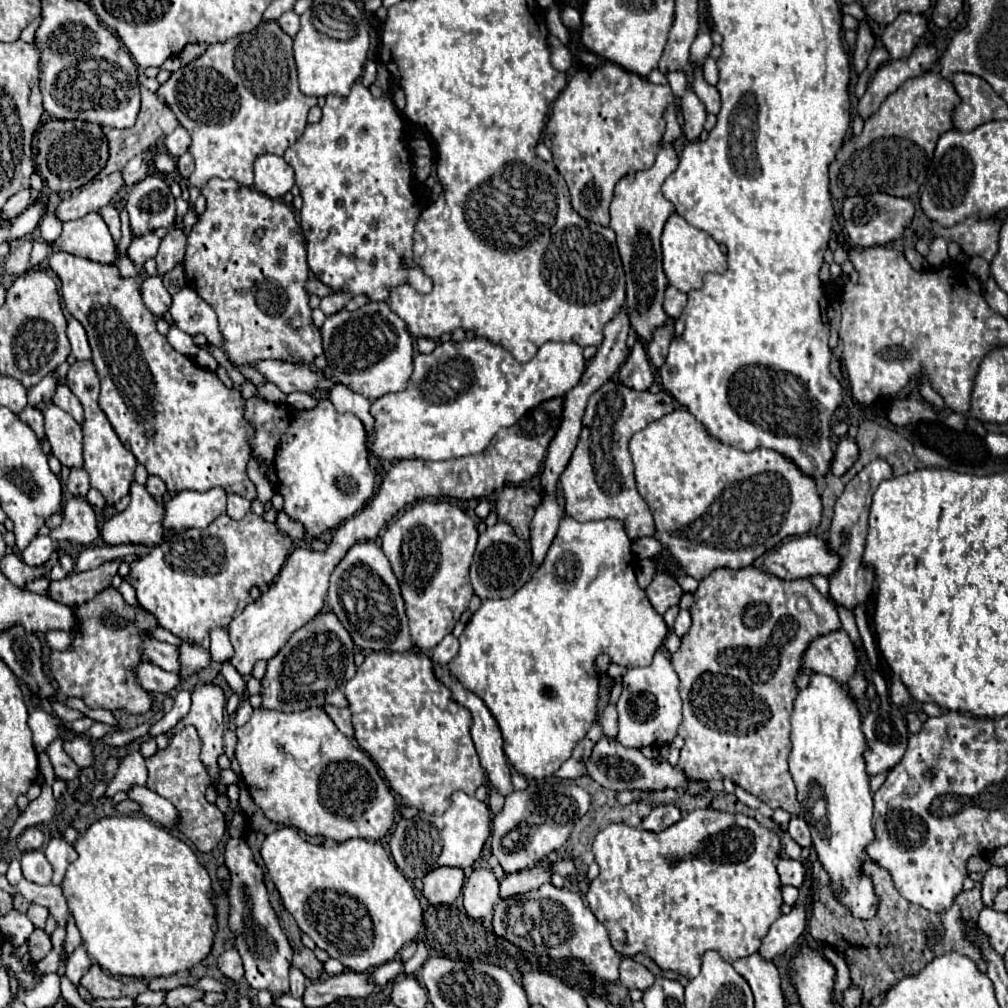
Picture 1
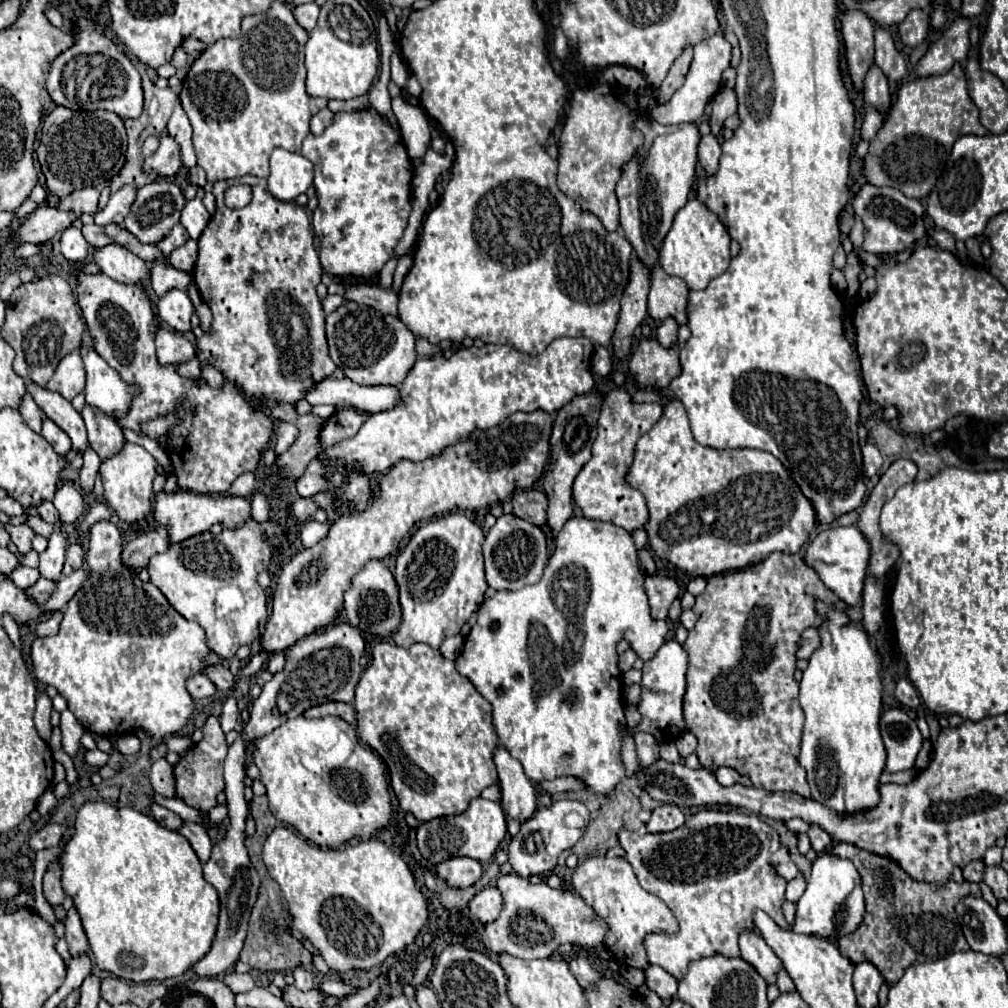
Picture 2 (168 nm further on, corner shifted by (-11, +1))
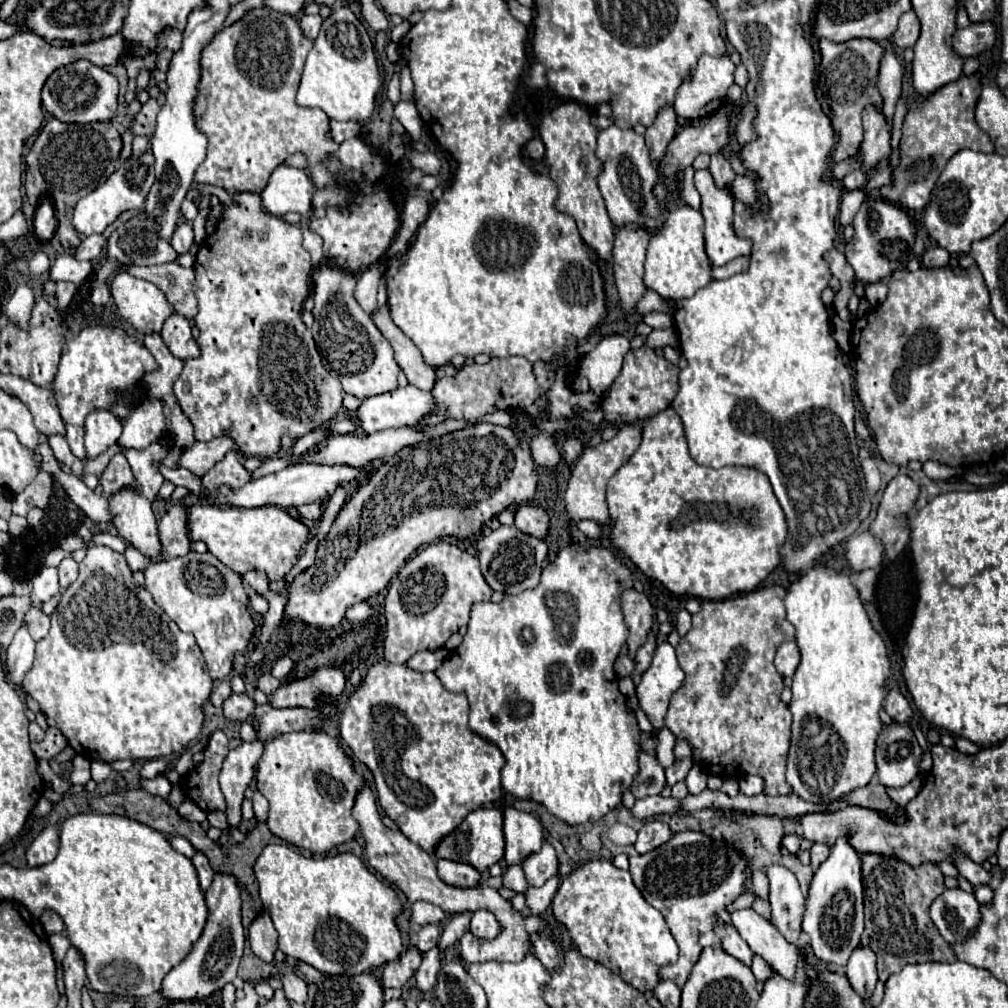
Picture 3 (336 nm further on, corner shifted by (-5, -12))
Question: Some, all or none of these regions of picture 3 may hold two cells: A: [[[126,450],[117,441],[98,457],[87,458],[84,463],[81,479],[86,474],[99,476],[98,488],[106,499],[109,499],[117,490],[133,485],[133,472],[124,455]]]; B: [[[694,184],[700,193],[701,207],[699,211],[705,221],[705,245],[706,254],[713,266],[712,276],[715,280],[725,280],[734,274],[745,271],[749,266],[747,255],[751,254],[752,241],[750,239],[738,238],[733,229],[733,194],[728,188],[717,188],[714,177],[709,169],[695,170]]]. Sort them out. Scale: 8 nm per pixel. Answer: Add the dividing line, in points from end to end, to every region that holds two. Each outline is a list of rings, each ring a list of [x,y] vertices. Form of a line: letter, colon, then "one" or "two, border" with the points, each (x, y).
A: two, border (123, 454), (116, 454), (105, 465), (99, 475)
B: two, border (746, 257), (740, 255), (719, 266), (713, 267)

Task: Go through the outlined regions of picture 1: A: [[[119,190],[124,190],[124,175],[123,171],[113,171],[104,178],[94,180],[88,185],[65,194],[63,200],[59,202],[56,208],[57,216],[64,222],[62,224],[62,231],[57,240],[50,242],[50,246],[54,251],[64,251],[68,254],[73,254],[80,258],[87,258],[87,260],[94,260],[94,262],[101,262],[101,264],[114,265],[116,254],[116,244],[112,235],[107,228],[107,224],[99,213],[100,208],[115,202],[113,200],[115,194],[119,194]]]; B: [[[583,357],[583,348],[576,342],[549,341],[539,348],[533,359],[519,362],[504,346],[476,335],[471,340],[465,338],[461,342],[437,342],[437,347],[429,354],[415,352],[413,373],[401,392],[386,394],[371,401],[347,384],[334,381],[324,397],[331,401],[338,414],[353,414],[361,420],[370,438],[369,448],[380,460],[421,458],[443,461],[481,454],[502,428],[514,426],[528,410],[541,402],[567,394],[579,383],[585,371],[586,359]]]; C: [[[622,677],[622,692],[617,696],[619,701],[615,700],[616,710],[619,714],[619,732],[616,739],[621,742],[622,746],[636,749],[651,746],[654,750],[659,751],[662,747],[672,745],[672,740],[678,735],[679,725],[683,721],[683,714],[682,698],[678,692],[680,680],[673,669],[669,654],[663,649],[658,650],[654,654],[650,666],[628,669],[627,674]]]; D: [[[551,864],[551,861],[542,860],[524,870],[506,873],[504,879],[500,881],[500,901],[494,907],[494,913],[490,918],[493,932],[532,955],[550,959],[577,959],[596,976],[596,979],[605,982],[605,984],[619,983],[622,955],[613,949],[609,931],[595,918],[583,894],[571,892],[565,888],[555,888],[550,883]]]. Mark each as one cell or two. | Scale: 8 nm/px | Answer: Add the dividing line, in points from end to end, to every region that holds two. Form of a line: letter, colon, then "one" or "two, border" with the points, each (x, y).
A: two, border (96, 212), (89, 212), (83, 217), (70, 219), (64, 223)
B: two, border (372, 401), (369, 410), (374, 419), (375, 432), (370, 439)
C: one
D: two, border (549, 883), (546, 882), (530, 892), (500, 900)

